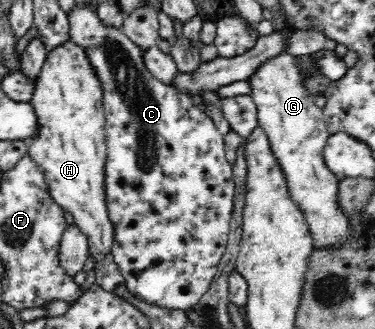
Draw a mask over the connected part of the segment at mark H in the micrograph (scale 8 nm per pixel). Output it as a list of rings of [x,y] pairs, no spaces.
[[[71,39],[48,51],[36,83],[30,102],[40,126],[38,136],[27,144],[28,153],[42,166],[54,200],[72,214],[74,223],[87,236],[93,261],[99,261],[107,251],[112,251],[113,238],[104,196],[107,149],[103,83],[87,51]]]

